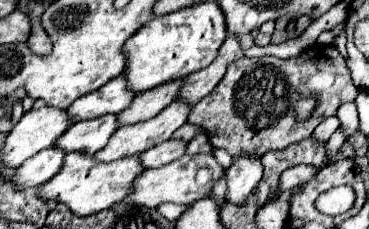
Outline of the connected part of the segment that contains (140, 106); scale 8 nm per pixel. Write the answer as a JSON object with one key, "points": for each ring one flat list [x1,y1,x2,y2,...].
{"points":[[173,80,171,84,161,84,159,88,151,88,147,92,137,94,131,106,127,106,123,112,117,114,119,126,137,124,147,118,153,118,163,108,167,108,167,104,177,100,179,88,183,88,183,80]]}

